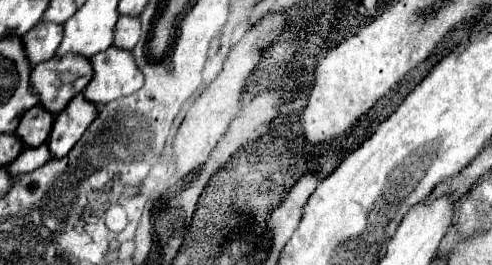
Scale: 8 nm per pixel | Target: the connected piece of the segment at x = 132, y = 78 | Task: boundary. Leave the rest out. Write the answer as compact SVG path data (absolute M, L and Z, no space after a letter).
M115 45L101 55L93 55L93 79L85 87L83 95L91 103L109 103L113 99L135 93L143 85L143 73L135 63L131 51Z

